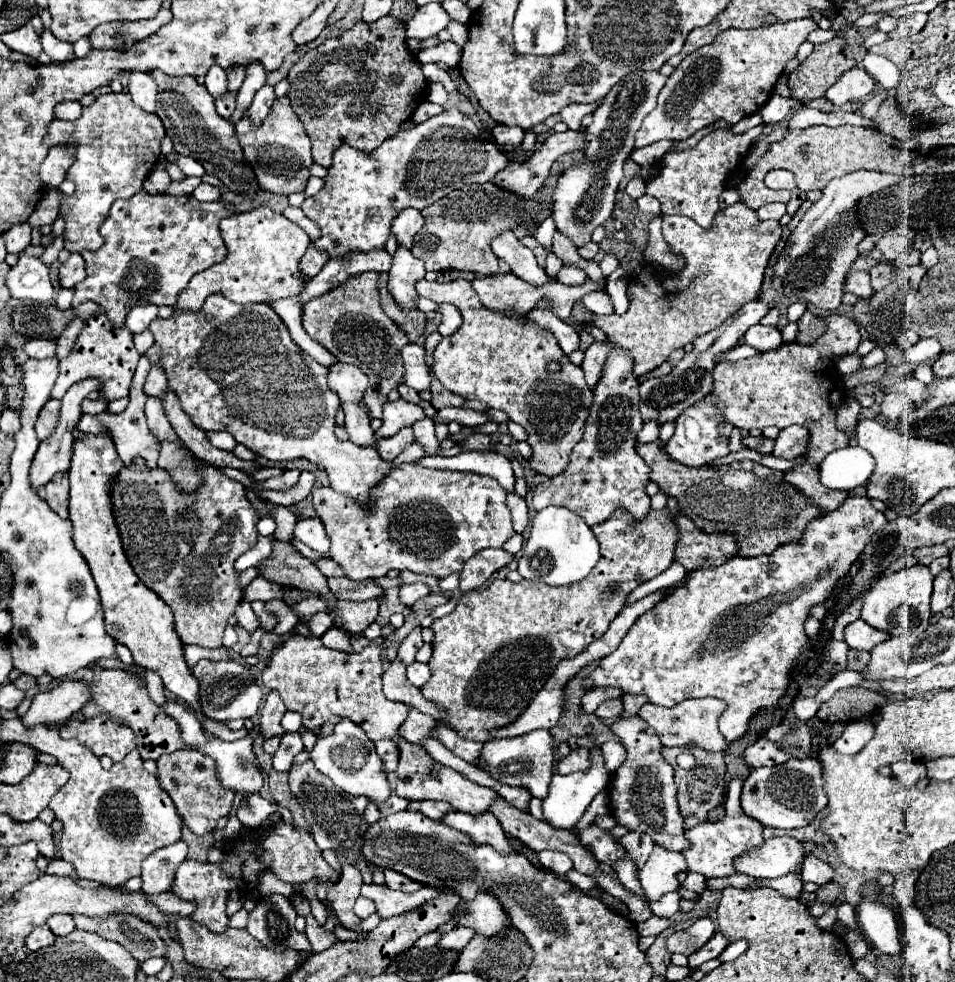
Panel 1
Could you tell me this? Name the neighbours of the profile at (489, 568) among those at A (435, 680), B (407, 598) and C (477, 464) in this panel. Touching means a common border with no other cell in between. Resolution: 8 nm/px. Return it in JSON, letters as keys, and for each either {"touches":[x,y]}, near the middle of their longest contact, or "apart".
{"A":{"touches":[469,591]},"B":"apart","C":"apart"}

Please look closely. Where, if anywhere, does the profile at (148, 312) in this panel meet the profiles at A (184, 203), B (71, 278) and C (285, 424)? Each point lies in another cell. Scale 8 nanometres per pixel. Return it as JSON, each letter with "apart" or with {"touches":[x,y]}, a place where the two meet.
{"A":{"touches":[138,305]},"B":"apart","C":{"touches":[152,322]}}

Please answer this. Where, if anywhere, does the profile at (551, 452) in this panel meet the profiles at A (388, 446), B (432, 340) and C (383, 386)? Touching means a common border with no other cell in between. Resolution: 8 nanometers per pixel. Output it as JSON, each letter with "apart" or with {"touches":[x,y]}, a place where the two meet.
{"A":"apart","B":{"touches":[433,352]},"C":"apart"}

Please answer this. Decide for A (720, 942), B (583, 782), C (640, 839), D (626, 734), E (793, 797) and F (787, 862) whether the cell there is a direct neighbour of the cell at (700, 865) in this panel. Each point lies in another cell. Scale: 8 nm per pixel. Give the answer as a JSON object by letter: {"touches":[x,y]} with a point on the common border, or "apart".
{"A":"apart","B":"apart","C":"apart","D":{"touches":[685,839]},"E":{"touches":[743,812]},"F":{"touches":[746,853]}}

